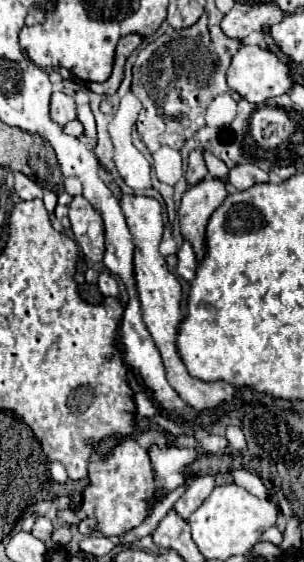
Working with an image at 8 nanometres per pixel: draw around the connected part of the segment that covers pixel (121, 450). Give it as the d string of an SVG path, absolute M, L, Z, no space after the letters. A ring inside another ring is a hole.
M133 438L121 440L107 456L93 454L89 464L89 488L83 492L83 508L80 511L59 509L57 519L61 523L79 524L85 516L93 516L97 520L97 530L105 536L121 536L135 526L139 526L147 518L147 504L145 500L153 498L151 484L153 468L149 462L149 454L137 444Z

